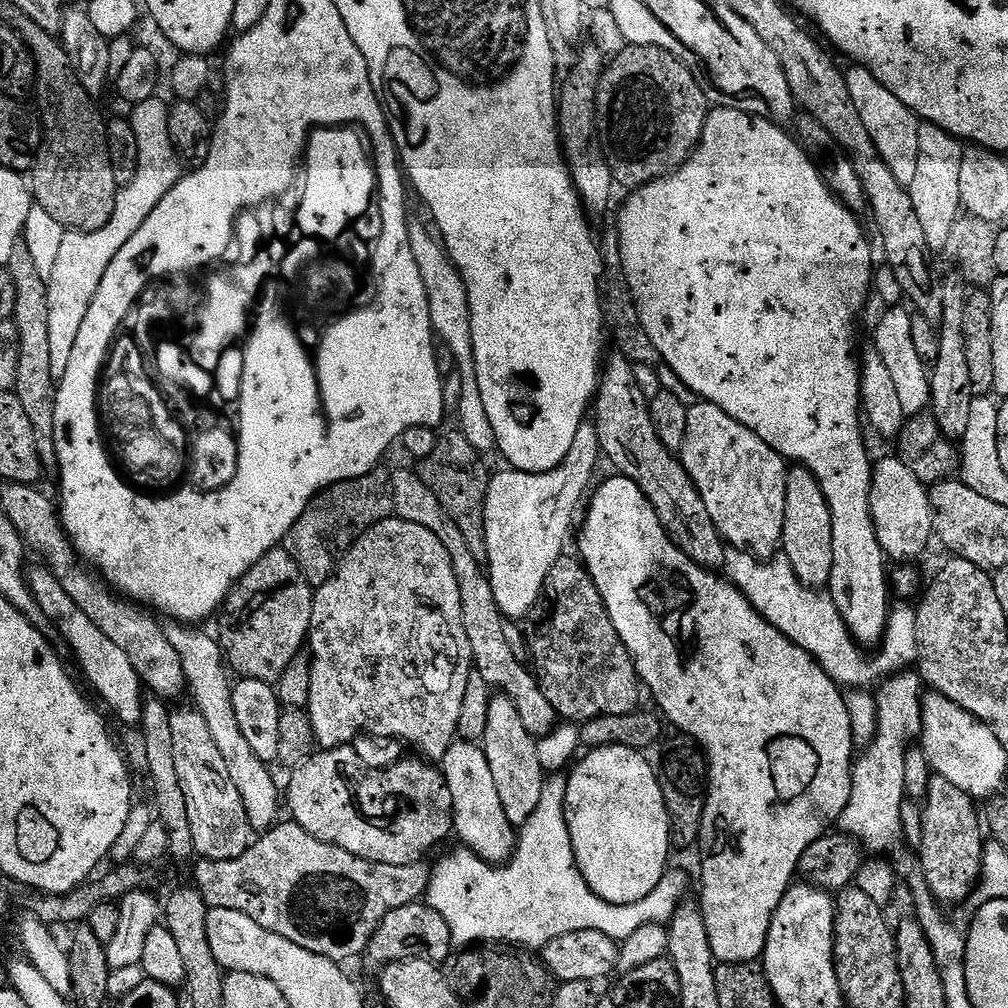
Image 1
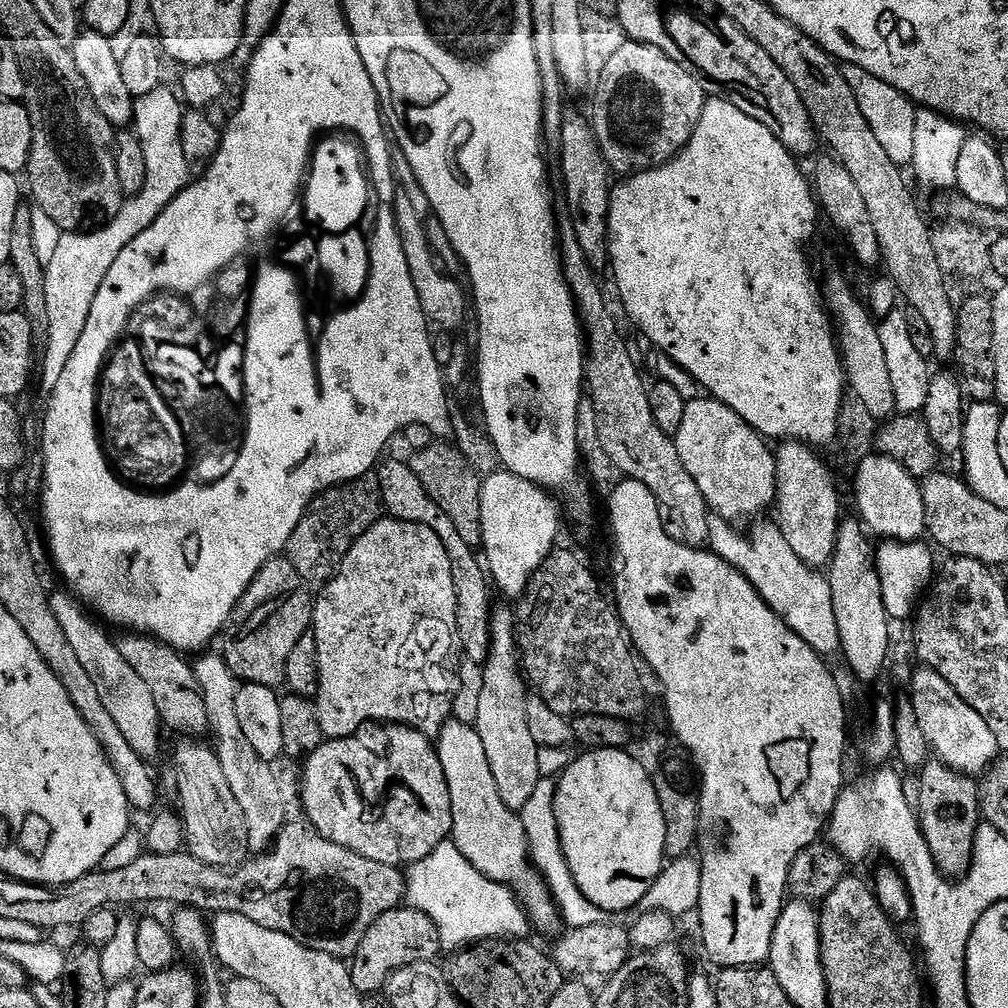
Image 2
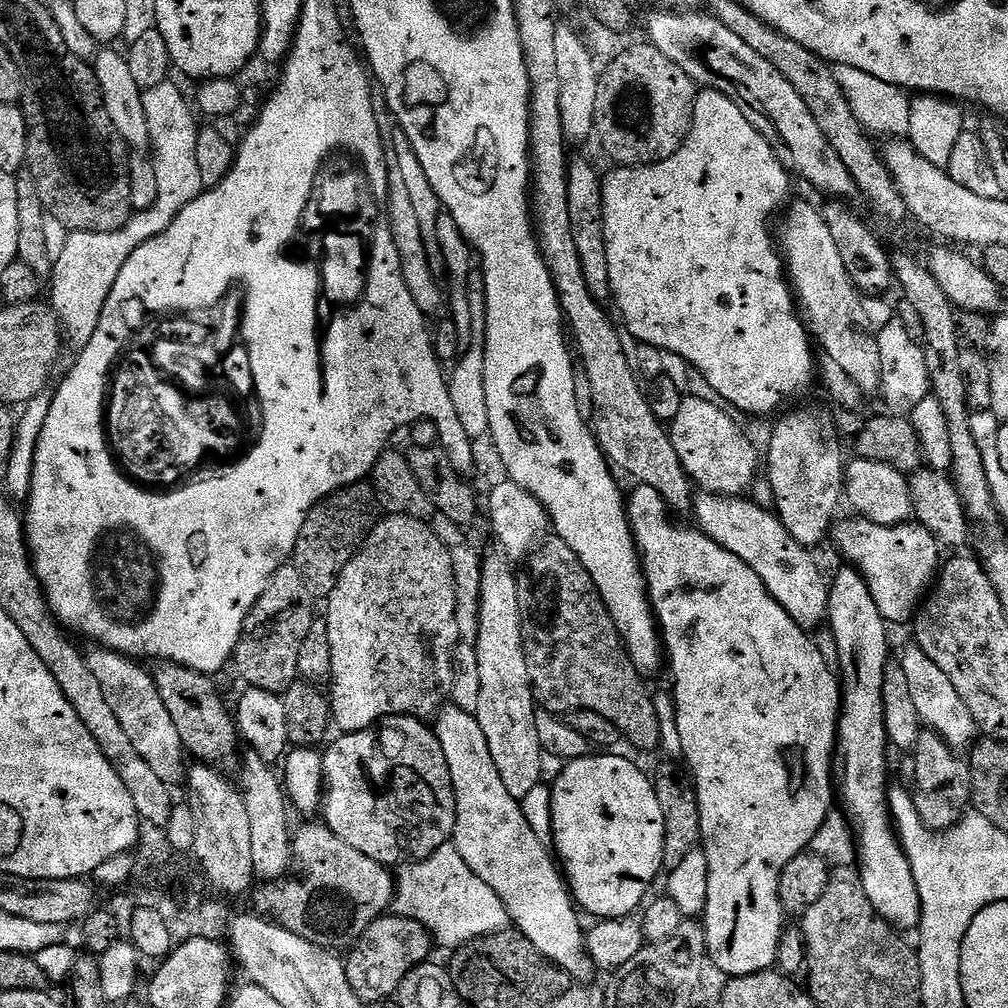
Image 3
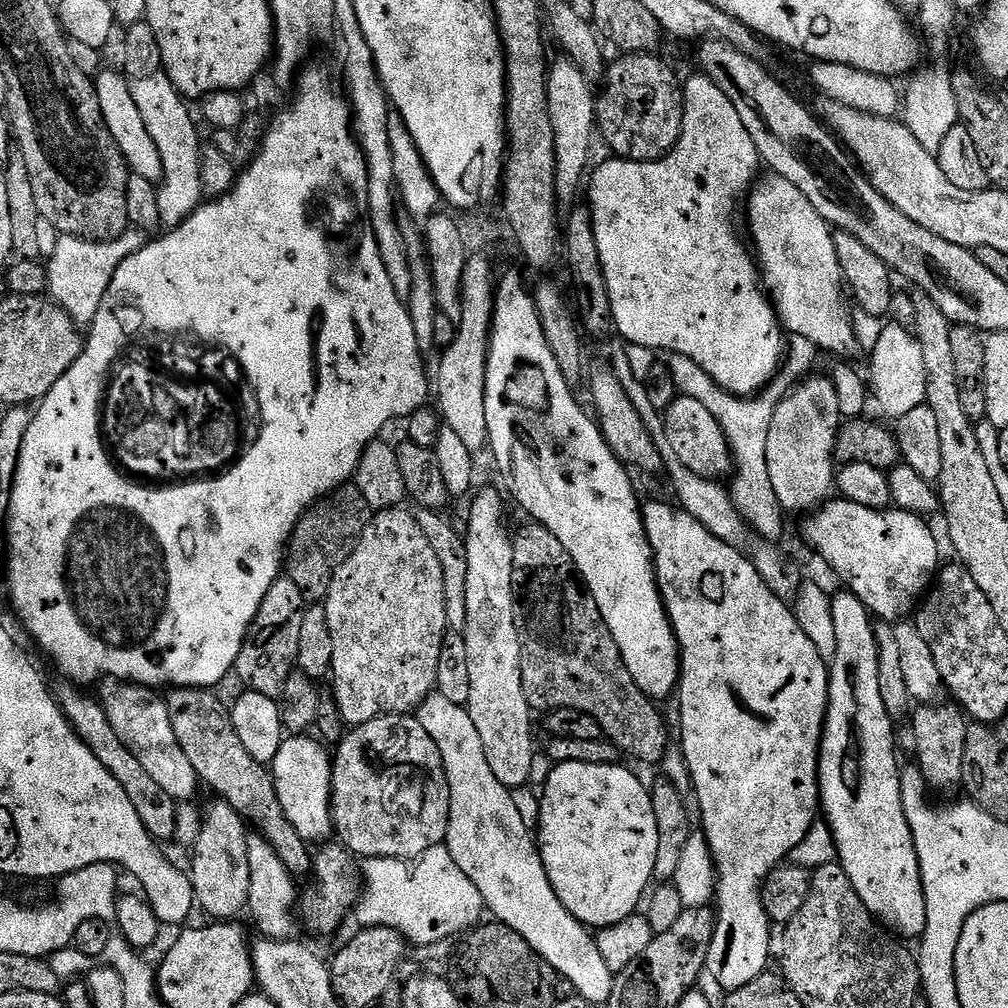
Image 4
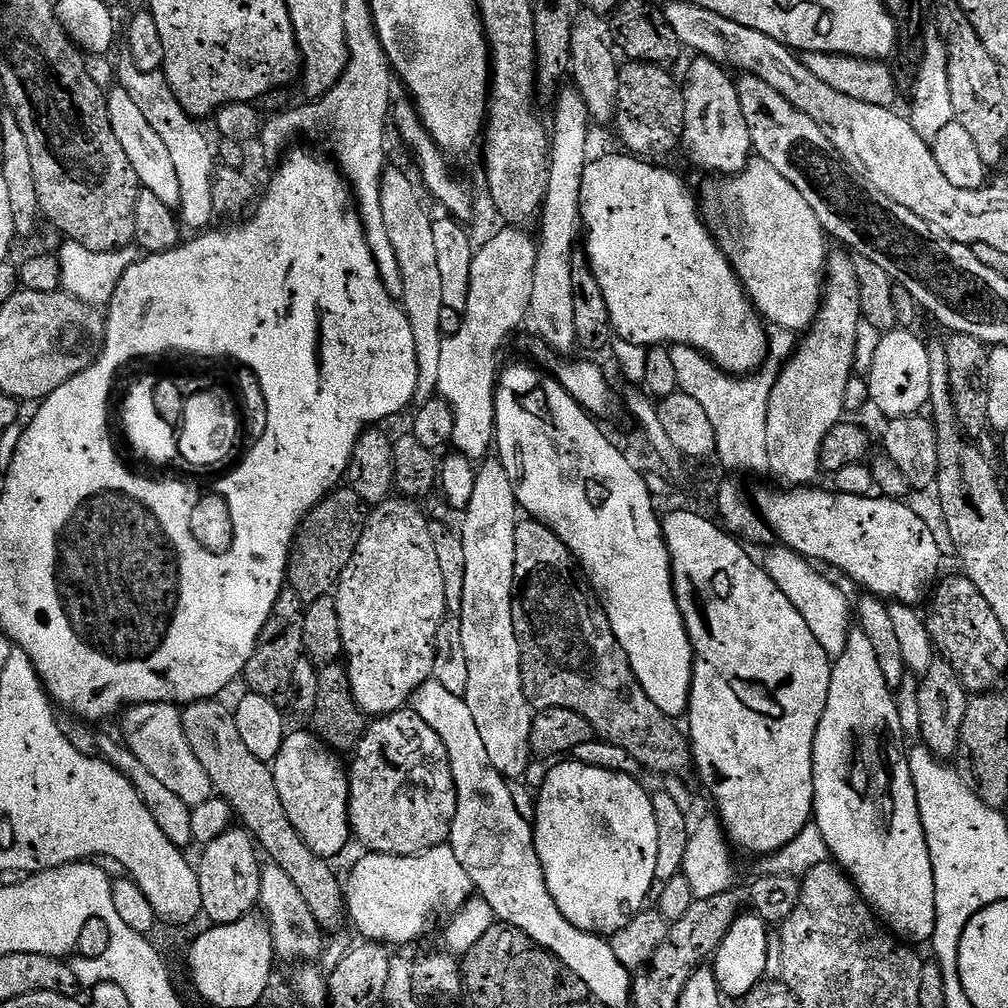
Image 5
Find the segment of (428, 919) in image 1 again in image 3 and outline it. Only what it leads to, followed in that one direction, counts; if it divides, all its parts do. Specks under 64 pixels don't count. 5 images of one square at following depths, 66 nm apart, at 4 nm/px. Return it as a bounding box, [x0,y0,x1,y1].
[344,914,434,1006]

